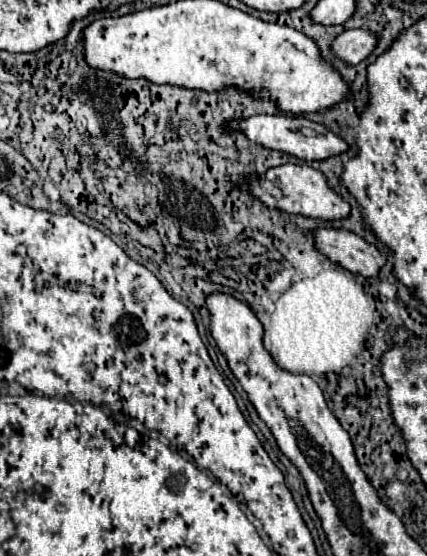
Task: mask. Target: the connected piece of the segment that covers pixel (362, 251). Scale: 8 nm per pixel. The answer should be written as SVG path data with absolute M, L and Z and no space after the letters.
M318 229L314 231L314 243L332 263L338 263L340 267L364 277L376 277L386 263L386 257L376 249L376 245L366 243L362 237L346 229Z

